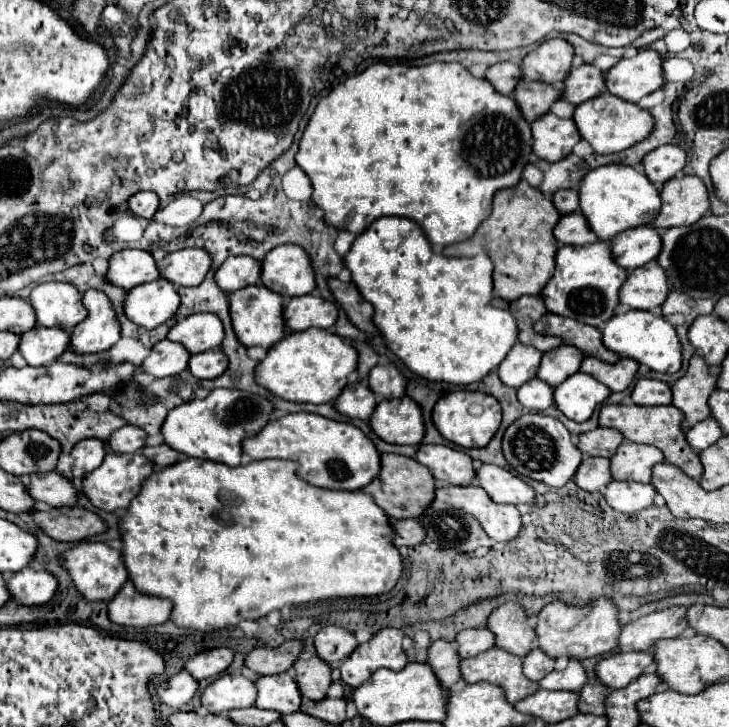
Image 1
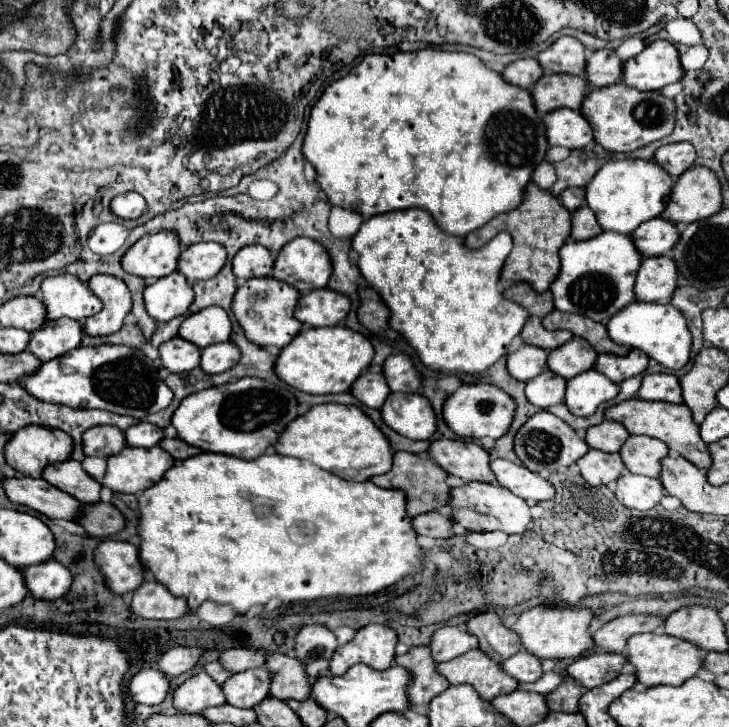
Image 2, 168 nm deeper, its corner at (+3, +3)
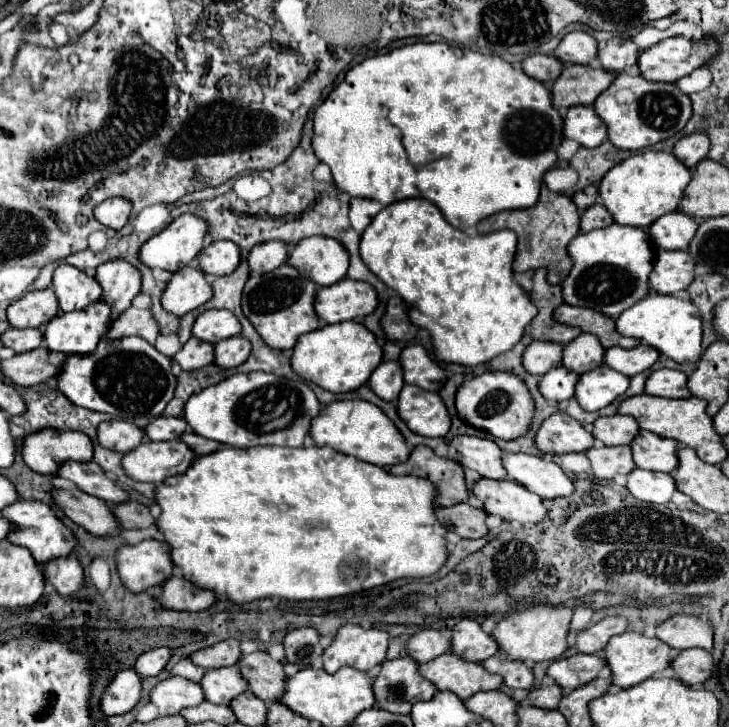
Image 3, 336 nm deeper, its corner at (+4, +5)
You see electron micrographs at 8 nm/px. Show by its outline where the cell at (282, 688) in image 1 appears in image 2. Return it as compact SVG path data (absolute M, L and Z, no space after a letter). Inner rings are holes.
M266 668L238 672L224 682L226 702L238 708L254 708L270 696L272 674Z

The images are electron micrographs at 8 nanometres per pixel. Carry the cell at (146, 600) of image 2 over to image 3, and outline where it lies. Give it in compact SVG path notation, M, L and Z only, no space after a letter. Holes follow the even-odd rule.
M171 576L165 584L161 584L159 604L169 610L185 610L185 612L199 612L207 610L217 596L211 590L199 590L195 584L187 582L181 576Z

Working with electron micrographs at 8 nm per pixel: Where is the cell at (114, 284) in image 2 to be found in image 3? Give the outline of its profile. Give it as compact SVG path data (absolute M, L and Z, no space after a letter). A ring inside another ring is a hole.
M123 258L101 264L95 278L103 288L101 300L113 306L113 318L119 318L141 290L141 272Z

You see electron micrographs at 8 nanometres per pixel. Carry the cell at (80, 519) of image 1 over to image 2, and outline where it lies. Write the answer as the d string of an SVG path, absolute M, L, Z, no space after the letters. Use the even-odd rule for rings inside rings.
M106 502L82 506L76 522L86 530L88 536L94 538L106 538L124 528L124 516L112 504Z

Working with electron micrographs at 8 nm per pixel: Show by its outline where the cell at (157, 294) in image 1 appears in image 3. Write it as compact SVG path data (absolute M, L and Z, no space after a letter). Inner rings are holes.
M185 266L177 270L169 280L161 302L167 312L183 316L203 306L211 296L213 296L213 290L203 270L199 270L197 266Z

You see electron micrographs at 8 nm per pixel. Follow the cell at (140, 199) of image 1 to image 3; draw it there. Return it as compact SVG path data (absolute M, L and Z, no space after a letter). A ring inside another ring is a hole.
M109 198L105 202L101 202L95 210L93 210L95 218L111 230L121 230L127 222L129 222L129 214L131 214L131 202L125 198Z

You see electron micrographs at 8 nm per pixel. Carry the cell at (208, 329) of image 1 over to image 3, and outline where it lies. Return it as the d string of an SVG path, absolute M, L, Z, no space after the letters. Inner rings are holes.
M207 310L197 318L193 326L193 336L209 344L217 344L219 340L237 336L239 332L239 320L227 310Z

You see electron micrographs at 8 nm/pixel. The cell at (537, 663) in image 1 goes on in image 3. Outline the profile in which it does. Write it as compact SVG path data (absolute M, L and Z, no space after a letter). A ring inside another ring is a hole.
M491 656L487 658L487 662L483 662L483 668L489 670L491 674L499 674L503 678L503 684L509 688L531 688L533 686L533 672L523 662Z

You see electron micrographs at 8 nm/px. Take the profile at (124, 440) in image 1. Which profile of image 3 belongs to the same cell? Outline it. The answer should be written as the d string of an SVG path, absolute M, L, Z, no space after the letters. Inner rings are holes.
M159 416L145 428L145 434L149 440L177 440L185 430L187 430L185 418Z

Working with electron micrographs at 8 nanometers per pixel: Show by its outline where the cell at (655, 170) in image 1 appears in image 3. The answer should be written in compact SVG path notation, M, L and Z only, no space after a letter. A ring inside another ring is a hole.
M695 132L695 134L683 136L673 148L673 154L687 168L693 168L699 160L707 158L707 152L709 152L709 136L703 134L703 132Z

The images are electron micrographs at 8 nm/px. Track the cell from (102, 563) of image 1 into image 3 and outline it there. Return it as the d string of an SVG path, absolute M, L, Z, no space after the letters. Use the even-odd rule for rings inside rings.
M143 540L135 546L121 546L117 552L117 570L131 592L143 592L173 574L171 546L159 540Z

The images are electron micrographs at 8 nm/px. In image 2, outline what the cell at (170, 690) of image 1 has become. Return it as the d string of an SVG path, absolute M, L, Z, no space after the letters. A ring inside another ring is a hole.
M156 668L140 670L130 680L130 694L138 704L162 704L170 692L170 680Z

